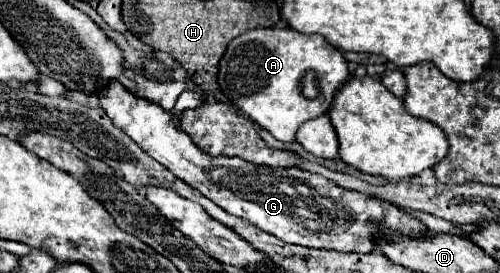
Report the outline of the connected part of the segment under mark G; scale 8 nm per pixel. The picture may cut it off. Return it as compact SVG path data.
M111 84L99 94L99 100L113 124L133 138L133 142L151 158L213 200L227 214L245 218L283 242L335 252L369 254L381 238L393 234L419 238L425 232L423 222L401 208L387 204L385 200L369 198L363 192L337 188L337 184L331 184L331 180L325 180L319 174L309 174L299 168L255 166L243 158L209 156L193 144L173 114L165 112L155 102L133 96L121 88L121 84Z

